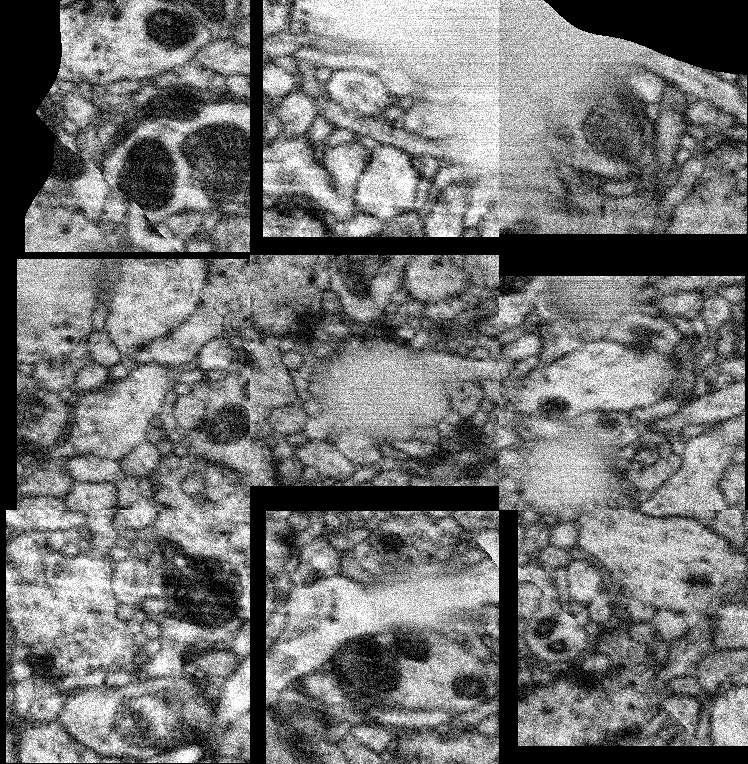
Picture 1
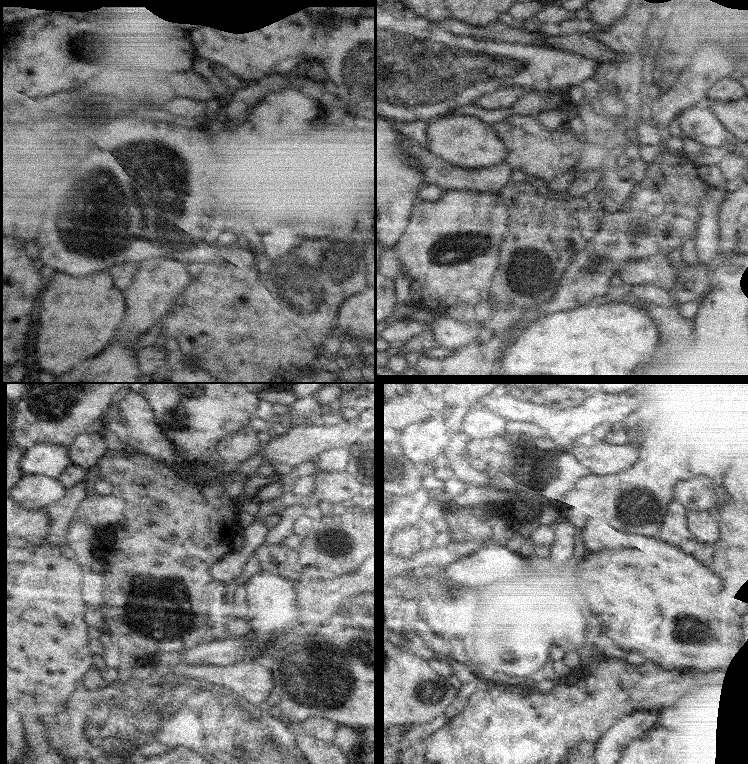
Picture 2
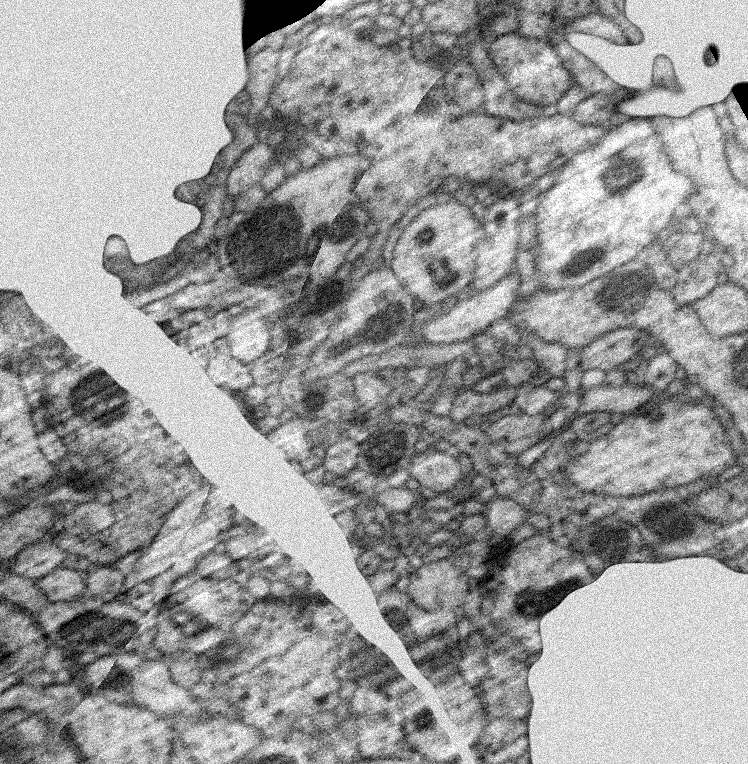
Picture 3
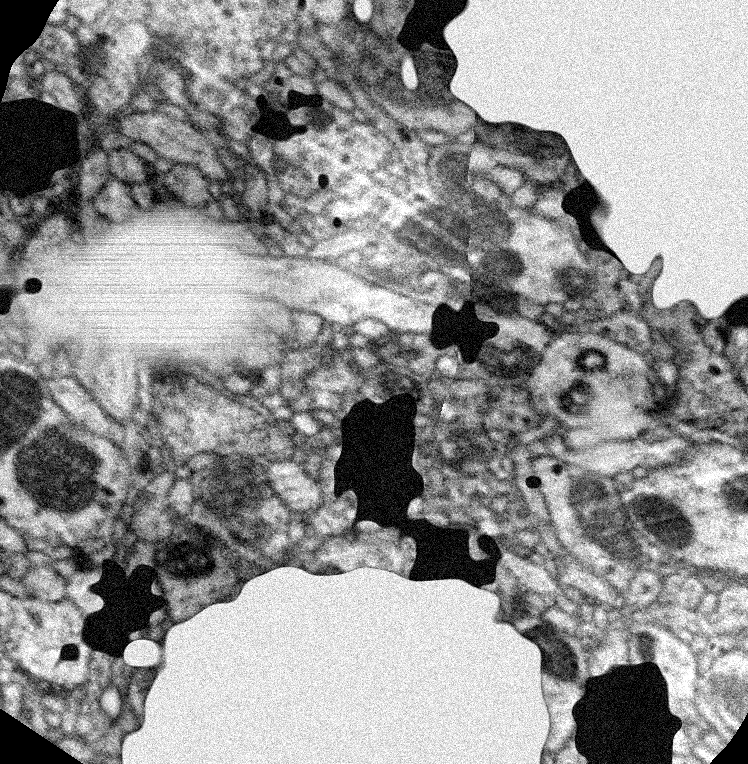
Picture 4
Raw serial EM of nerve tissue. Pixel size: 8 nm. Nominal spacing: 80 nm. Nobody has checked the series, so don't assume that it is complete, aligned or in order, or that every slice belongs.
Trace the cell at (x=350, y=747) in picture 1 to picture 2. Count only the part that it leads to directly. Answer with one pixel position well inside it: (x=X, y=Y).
(x=327, y=757)

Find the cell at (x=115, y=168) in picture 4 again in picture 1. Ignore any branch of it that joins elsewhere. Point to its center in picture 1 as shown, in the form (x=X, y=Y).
(x=86, y=499)

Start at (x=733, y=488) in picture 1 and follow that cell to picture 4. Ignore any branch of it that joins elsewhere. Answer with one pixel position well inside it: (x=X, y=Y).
(x=670, y=664)

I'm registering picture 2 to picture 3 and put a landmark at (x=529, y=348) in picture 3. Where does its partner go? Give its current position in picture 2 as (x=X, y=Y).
(x=562, y=510)

